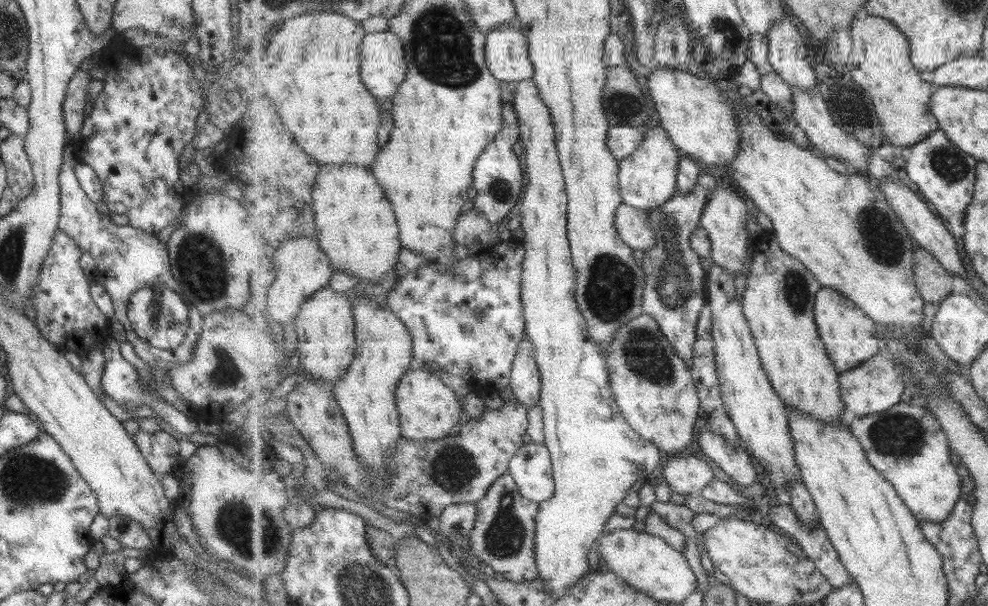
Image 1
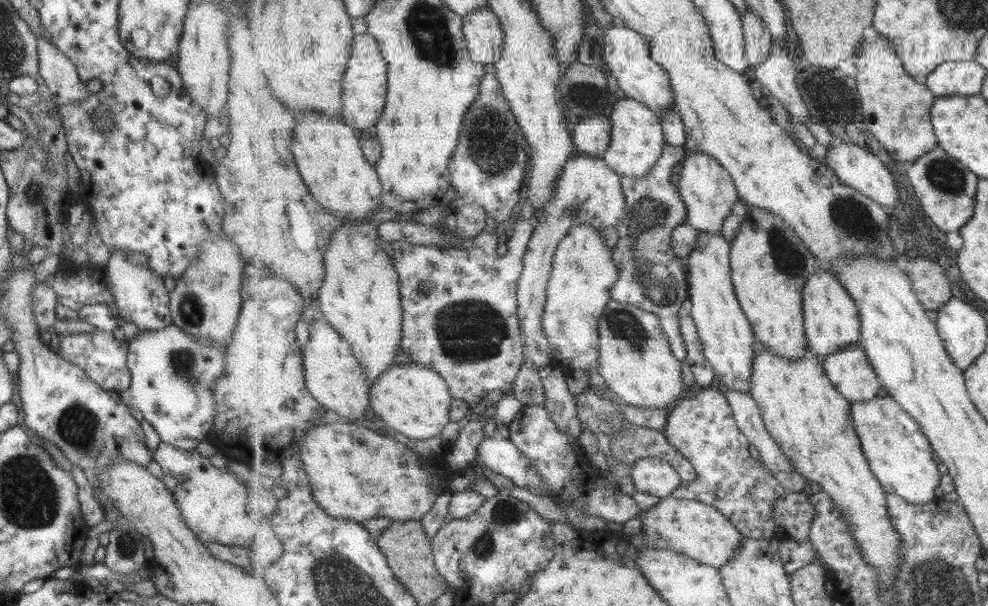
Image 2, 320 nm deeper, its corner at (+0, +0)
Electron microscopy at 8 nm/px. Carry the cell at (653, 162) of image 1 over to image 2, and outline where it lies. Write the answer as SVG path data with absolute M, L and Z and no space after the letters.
M623 96L619 102L612 105L612 113L609 117L612 122L612 141L604 154L604 162L621 176L646 177L651 170L655 170L667 144L659 114L645 103Z

